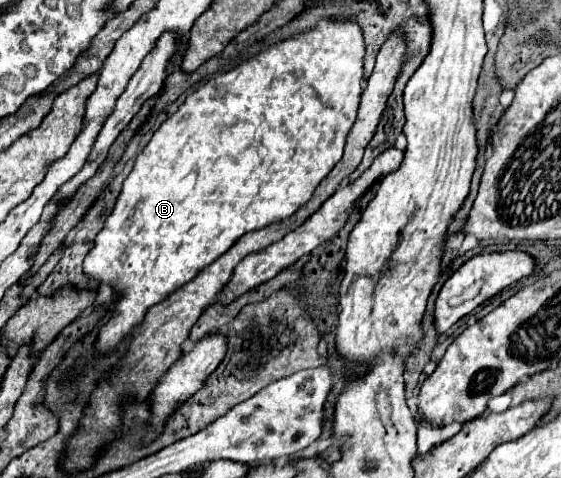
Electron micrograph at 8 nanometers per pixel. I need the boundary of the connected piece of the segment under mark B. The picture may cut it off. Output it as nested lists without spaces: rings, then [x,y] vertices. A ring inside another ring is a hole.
[[[321,21],[313,31],[301,33],[301,35],[291,37],[291,39],[285,39],[285,41],[277,43],[271,49],[263,49],[259,55],[251,57],[249,61],[241,63],[239,67],[209,79],[203,87],[199,87],[197,91],[187,95],[185,103],[177,109],[177,113],[173,113],[171,117],[167,117],[159,125],[159,129],[153,133],[149,145],[137,155],[135,167],[129,173],[129,177],[125,179],[123,189],[121,189],[121,193],[117,197],[117,203],[115,203],[111,215],[105,219],[103,229],[95,237],[93,249],[87,253],[87,257],[83,261],[85,277],[91,279],[91,281],[109,285],[113,289],[113,293],[115,293],[113,313],[111,313],[109,321],[99,329],[97,341],[93,345],[95,353],[105,355],[105,353],[115,351],[117,345],[135,327],[139,327],[139,323],[143,323],[145,313],[147,313],[149,307],[161,303],[173,291],[177,291],[179,287],[189,283],[201,269],[211,265],[215,259],[219,259],[241,235],[245,235],[249,231],[255,231],[255,229],[263,229],[263,227],[267,227],[271,223],[279,223],[279,221],[291,217],[301,205],[305,205],[311,199],[315,187],[327,177],[327,173],[343,157],[345,137],[347,137],[353,121],[357,119],[359,97],[361,97],[361,91],[363,91],[363,55],[365,55],[365,45],[363,45],[363,35],[361,35],[359,25],[355,25],[355,23],[339,23],[339,21]]]

